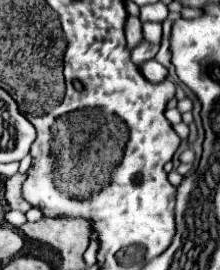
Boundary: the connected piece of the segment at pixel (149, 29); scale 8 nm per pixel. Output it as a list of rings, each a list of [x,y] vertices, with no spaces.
[[[146,22],[144,24],[144,40],[148,40],[150,44],[160,44],[162,42],[162,24]]]

